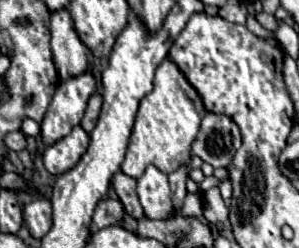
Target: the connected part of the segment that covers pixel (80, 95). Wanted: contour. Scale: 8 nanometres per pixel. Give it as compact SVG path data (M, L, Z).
M89 69L77 77L61 81L41 123L41 137L47 145L65 137L75 125L81 123L87 101L95 93L95 87L95 77Z

